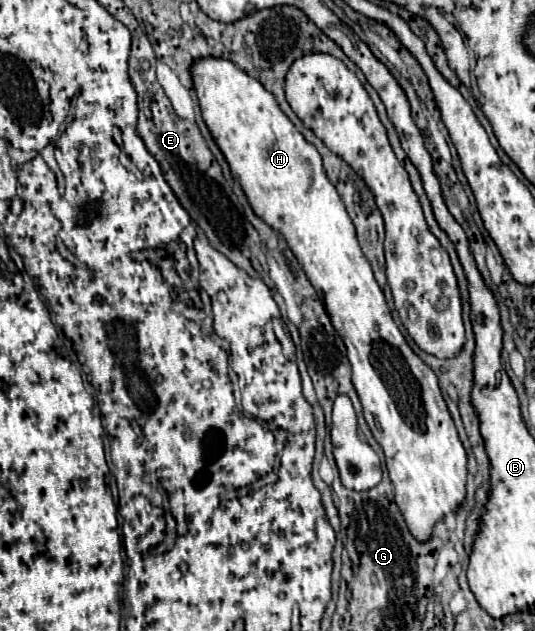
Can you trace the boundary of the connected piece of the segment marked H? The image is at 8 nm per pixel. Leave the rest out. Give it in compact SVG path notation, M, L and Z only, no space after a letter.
M199 60L199 64L193 64L191 70L195 74L193 80L203 120L215 144L227 158L233 178L239 180L253 212L285 236L309 282L325 300L331 324L347 346L347 358L353 368L353 386L359 394L365 420L385 452L389 478L395 488L395 504L399 506L411 534L417 540L427 540L435 522L447 512L455 512L463 502L467 478L467 454L441 396L435 372L411 350L391 318L383 290L375 280L369 260L361 252L355 226L341 196L325 174L317 148L303 138L303 134L291 124L291 120L277 106L275 98L261 84L229 60Z

